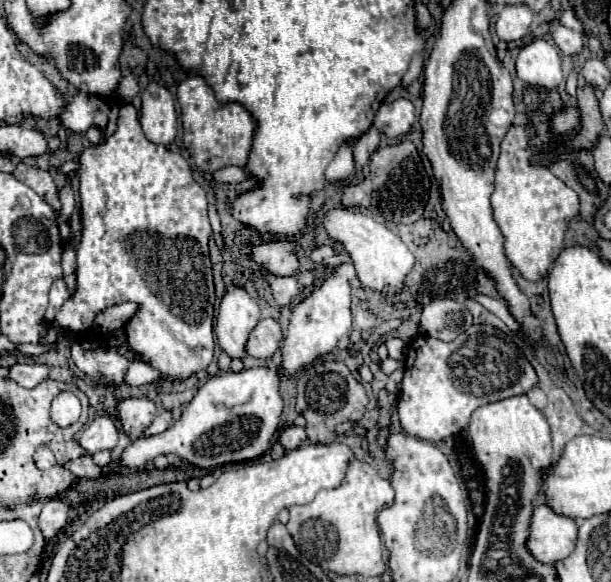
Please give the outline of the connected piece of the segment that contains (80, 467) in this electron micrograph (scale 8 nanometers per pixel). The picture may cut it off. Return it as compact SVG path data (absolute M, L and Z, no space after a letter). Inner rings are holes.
M83 455L83 457L79 457L79 459L73 459L73 461L67 461L65 465L63 465L67 471L71 471L77 479L81 479L81 477L91 477L91 479L97 479L99 475L101 475L101 469L91 461L91 457L87 457L87 455Z

